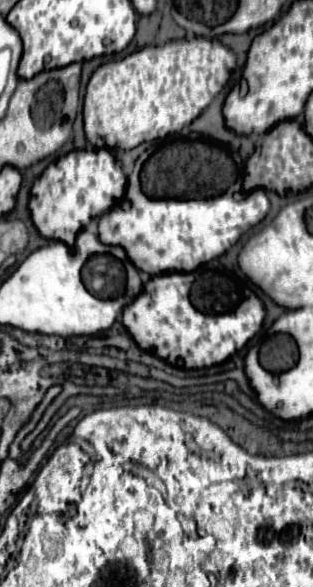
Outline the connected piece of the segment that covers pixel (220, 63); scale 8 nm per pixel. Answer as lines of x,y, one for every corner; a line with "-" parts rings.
179,39
167,41
157,47
143,47
121,61
111,61
95,69
89,79
85,101
83,101
83,119
85,119
85,137
93,147
105,147
111,151
129,151
141,143
163,139
171,133
181,131
201,111
213,101
213,97
227,85
231,69
235,67
235,55
229,47
219,41
209,39

